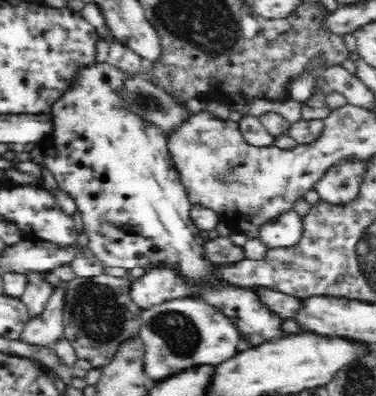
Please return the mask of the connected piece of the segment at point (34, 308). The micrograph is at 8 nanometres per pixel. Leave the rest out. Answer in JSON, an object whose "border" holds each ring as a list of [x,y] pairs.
{"border":[[[29,269],[22,273],[26,278],[26,287],[20,299],[29,307],[29,313],[33,316],[45,308],[53,294],[54,286],[49,282],[50,271]]]}

